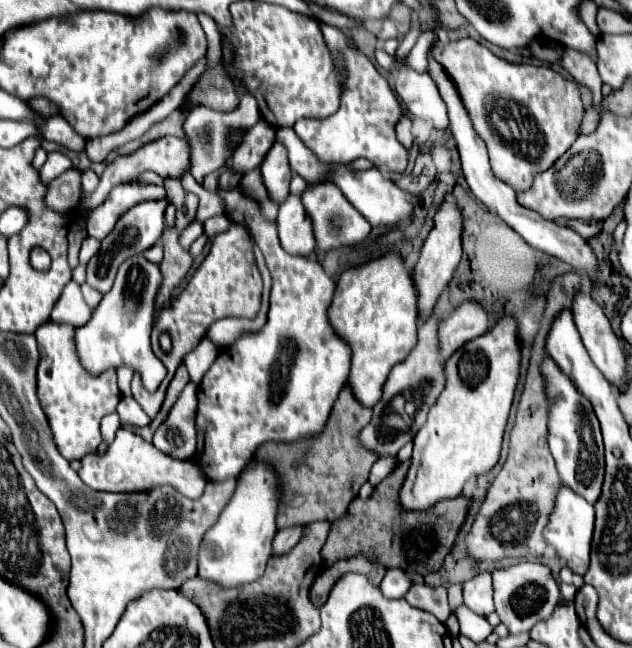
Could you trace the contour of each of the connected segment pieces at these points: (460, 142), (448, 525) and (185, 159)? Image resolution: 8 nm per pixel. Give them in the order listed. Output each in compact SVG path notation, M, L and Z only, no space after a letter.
M429 57L429 75L435 79L437 89L439 89L441 97L443 97L443 101L447 103L449 121L451 121L449 129L451 129L455 141L457 141L457 149L459 149L461 165L463 165L463 175L465 175L467 183L469 183L469 189L473 191L473 195L475 195L491 213L493 213L493 209L495 209L495 213L497 213L513 231L517 231L533 249L539 249L539 251L543 251L543 253L547 253L547 255L553 255L553 257L557 257L557 259L561 259L561 261L573 265L577 271L581 271L583 275L587 275L587 277L591 277L591 279L597 277L597 273L599 273L599 269L597 269L597 259L595 259L595 253L591 251L591 247L587 245L587 241L585 241L583 237L579 237L577 233L573 233L571 229L561 227L561 225L557 225L555 221L543 219L539 213L535 213L535 211L531 211L531 209L519 205L519 203L517 203L517 193L515 193L515 189L511 189L505 181L501 181L501 179L493 173L493 169L491 169L491 165L489 165L487 145L485 145L485 141L481 141L479 135L475 133L475 129L473 129L473 125L471 125L471 119L469 119L469 115L467 115L467 111L465 111L461 99L459 99L459 93L457 93L453 81L451 81L449 75L443 71L443 67L437 65L431 57Z
M409 459L405 463L399 463L397 469L375 487L373 495L367 501L357 497L355 501L351 501L345 517L331 523L329 539L321 551L325 565L331 565L339 559L349 559L355 553L365 553L369 557L381 555L381 563L387 569L399 567L407 573L419 575L437 571L443 565L443 559L451 553L457 533L469 513L471 499L461 495L457 499L437 501L427 511L403 511L403 507L397 503L397 493L405 481L409 465Z
M161 137L161 139L155 139L143 147L139 147L137 151L129 153L129 155L119 155L115 157L111 163L107 163L103 175L101 175L101 181L97 185L97 189L93 193L85 193L81 189L81 195L79 195L79 201L77 201L77 211L79 209L85 209L85 211L93 211L99 203L105 201L107 193L121 185L121 183L127 183L127 181L133 181L137 179L141 173L145 171L155 171L159 173L161 177L181 177L185 171L189 171L189 145L185 139L177 139L177 137Z

